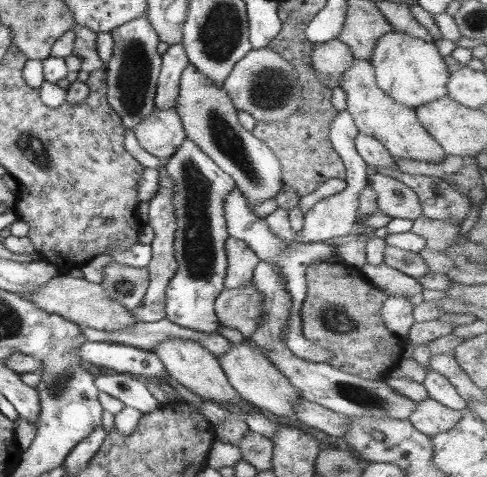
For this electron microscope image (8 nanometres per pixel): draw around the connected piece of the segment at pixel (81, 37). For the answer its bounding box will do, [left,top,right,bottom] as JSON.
[70,22,106,72]

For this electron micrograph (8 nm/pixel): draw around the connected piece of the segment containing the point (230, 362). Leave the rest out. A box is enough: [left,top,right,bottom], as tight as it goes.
[217,344,304,416]

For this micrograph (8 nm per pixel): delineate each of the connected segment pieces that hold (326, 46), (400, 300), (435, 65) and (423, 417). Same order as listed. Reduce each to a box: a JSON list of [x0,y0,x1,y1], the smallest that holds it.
[[311,39,353,88],[381,286,415,340],[369,31,450,110],[408,398,463,437]]

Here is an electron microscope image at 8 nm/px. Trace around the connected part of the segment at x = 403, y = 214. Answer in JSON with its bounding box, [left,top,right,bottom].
[368,172,422,220]

